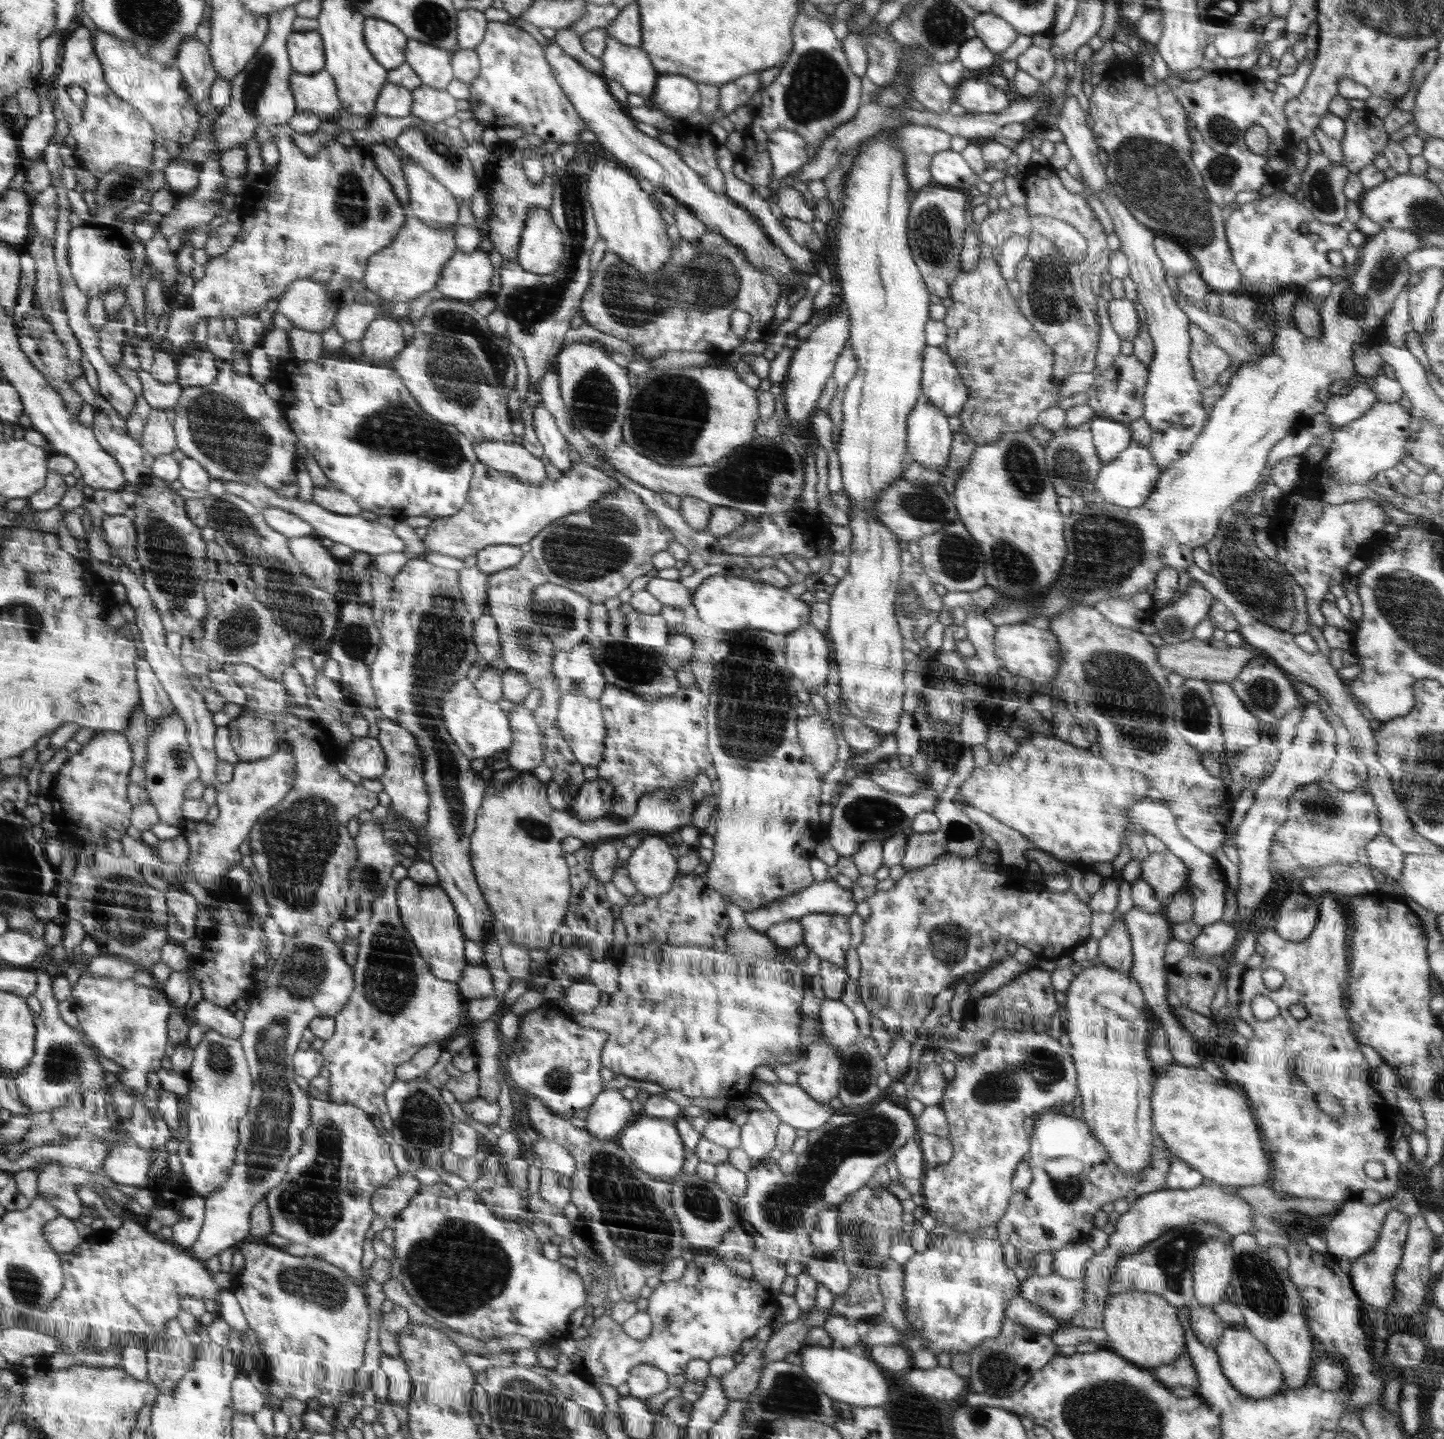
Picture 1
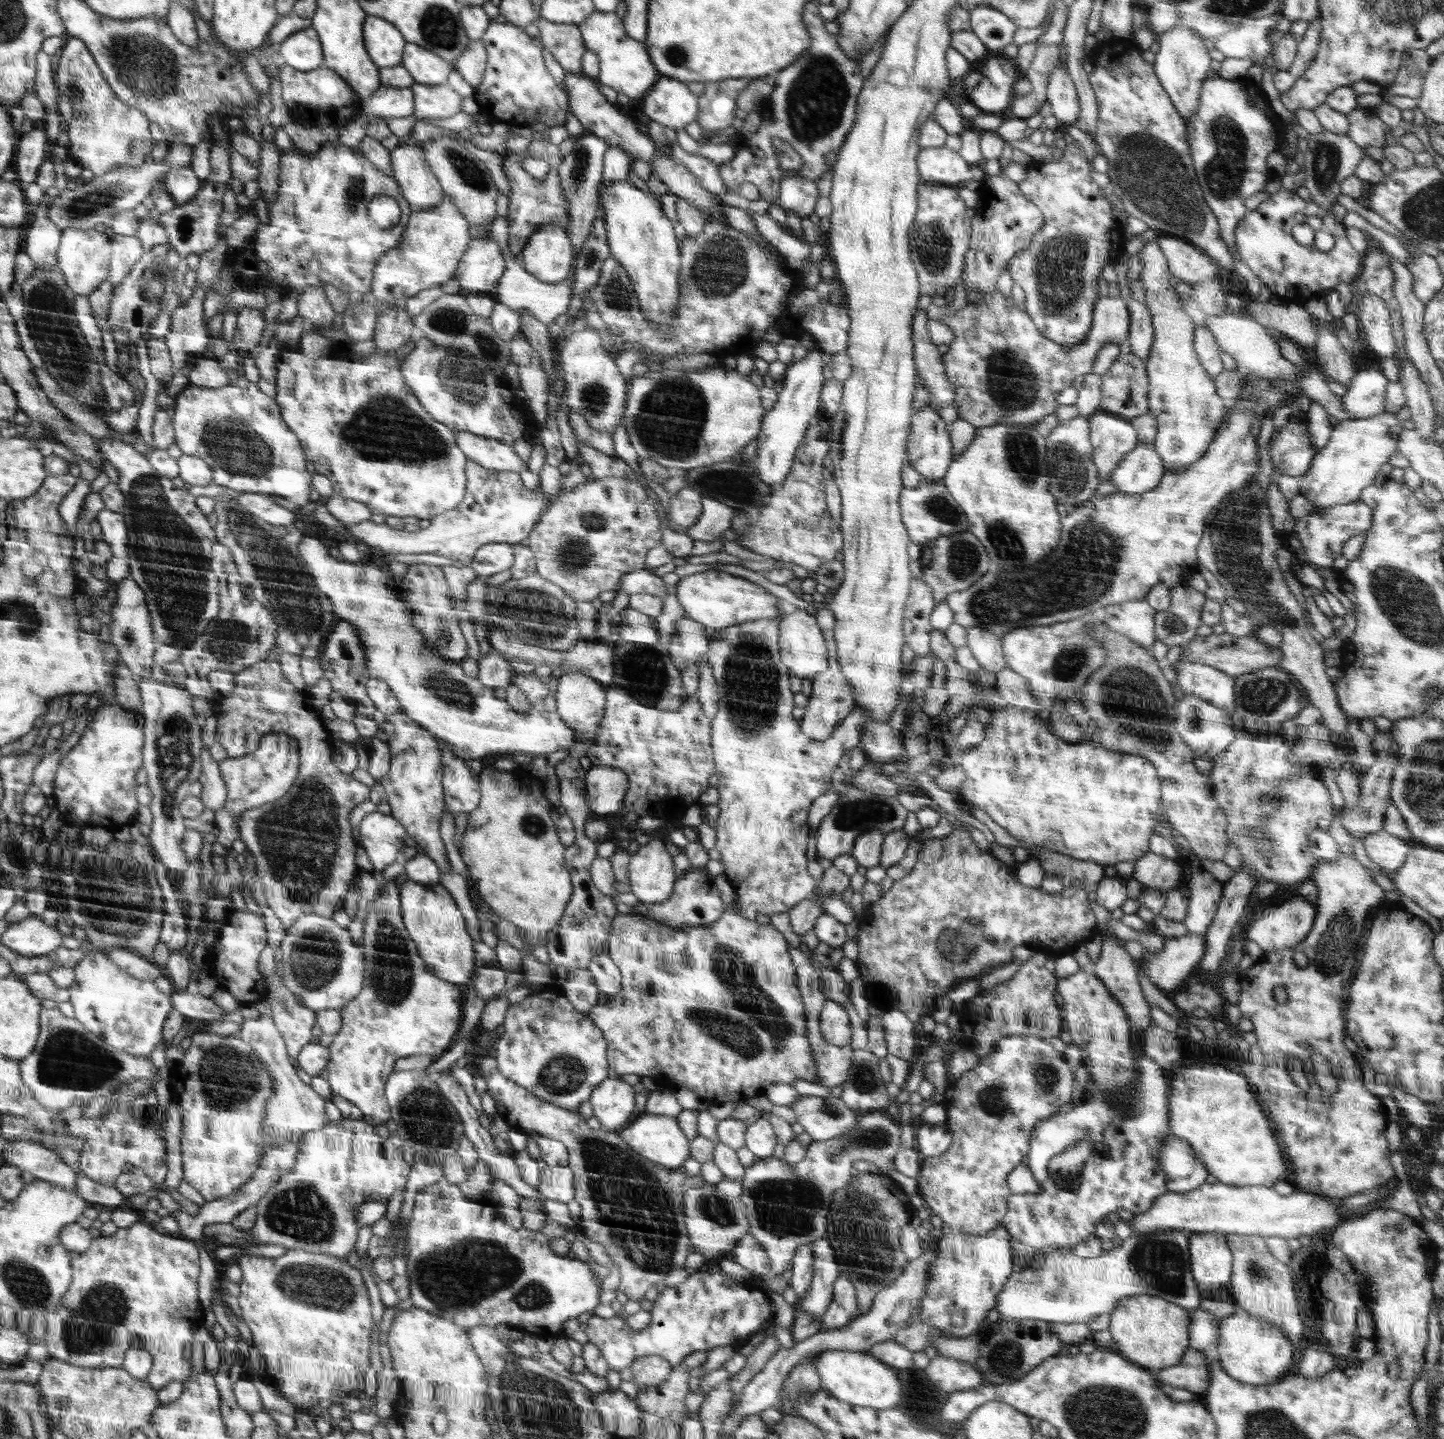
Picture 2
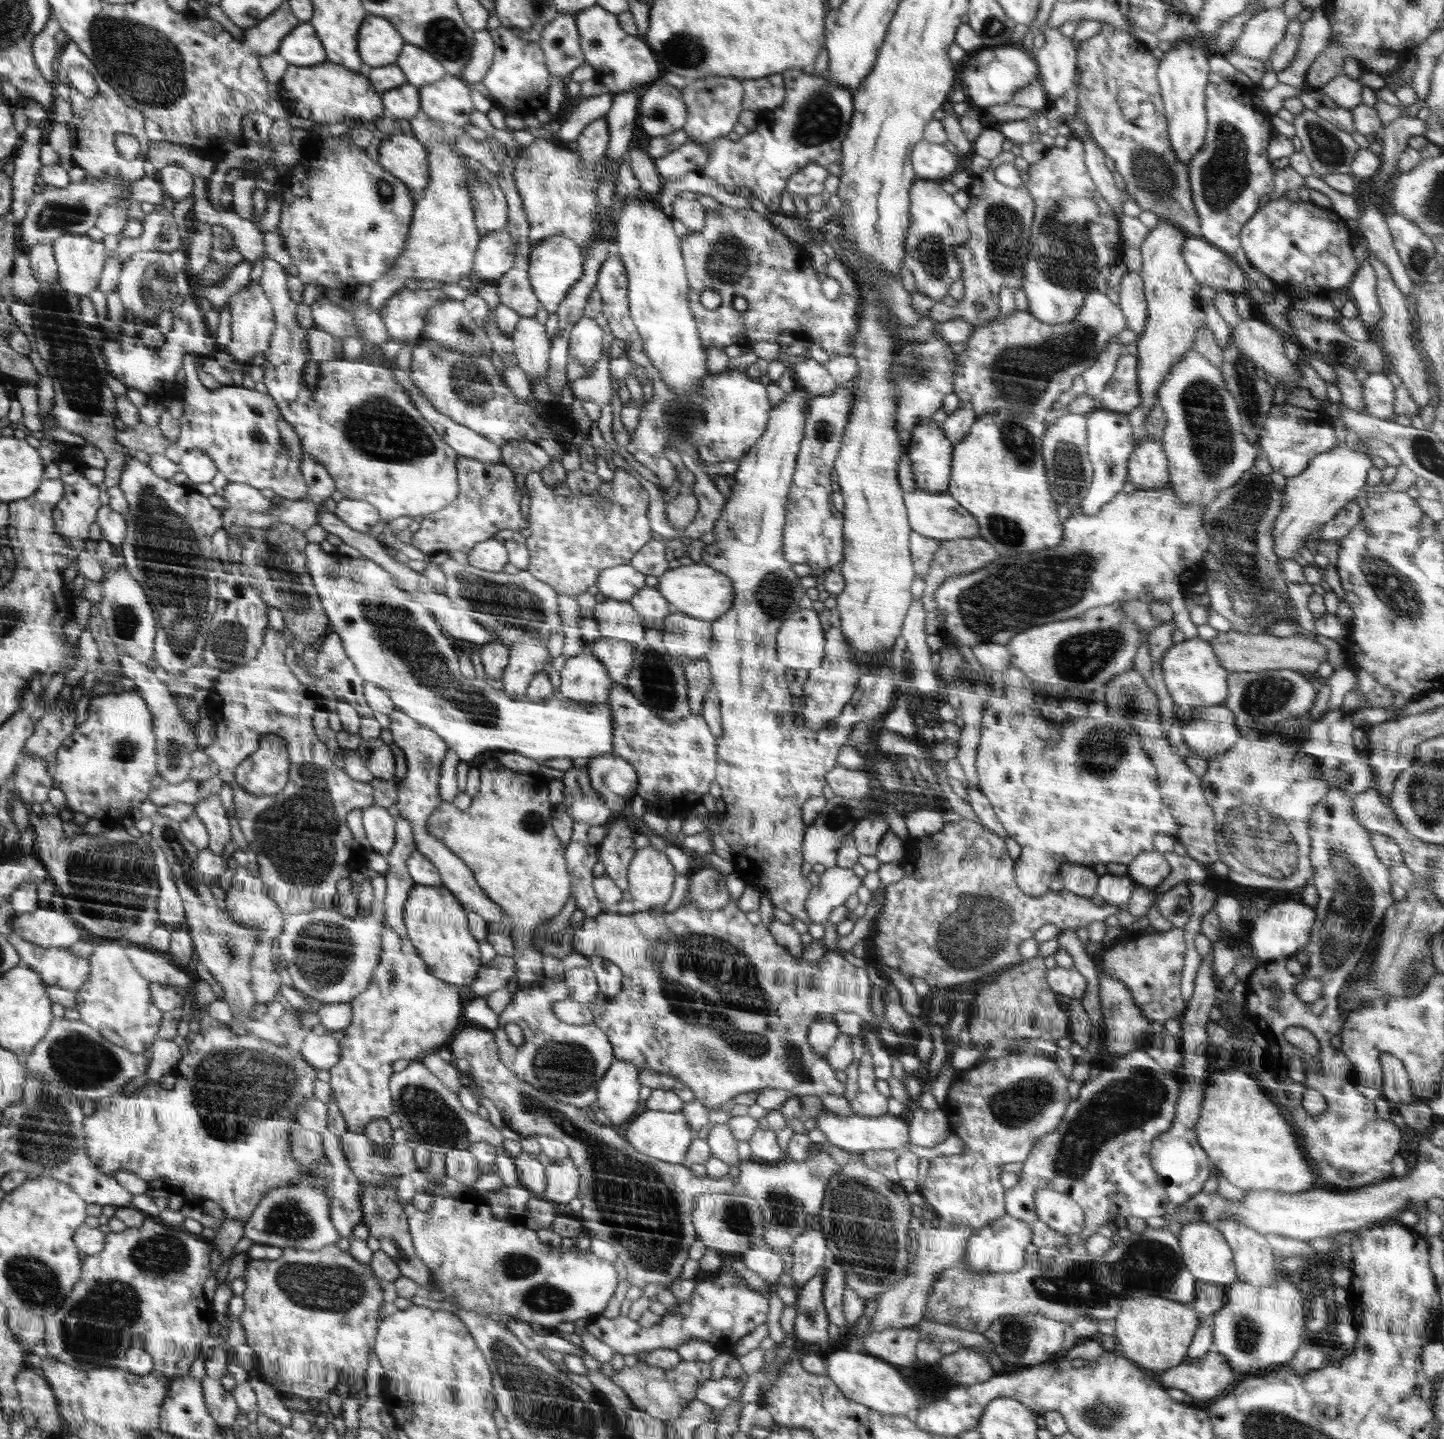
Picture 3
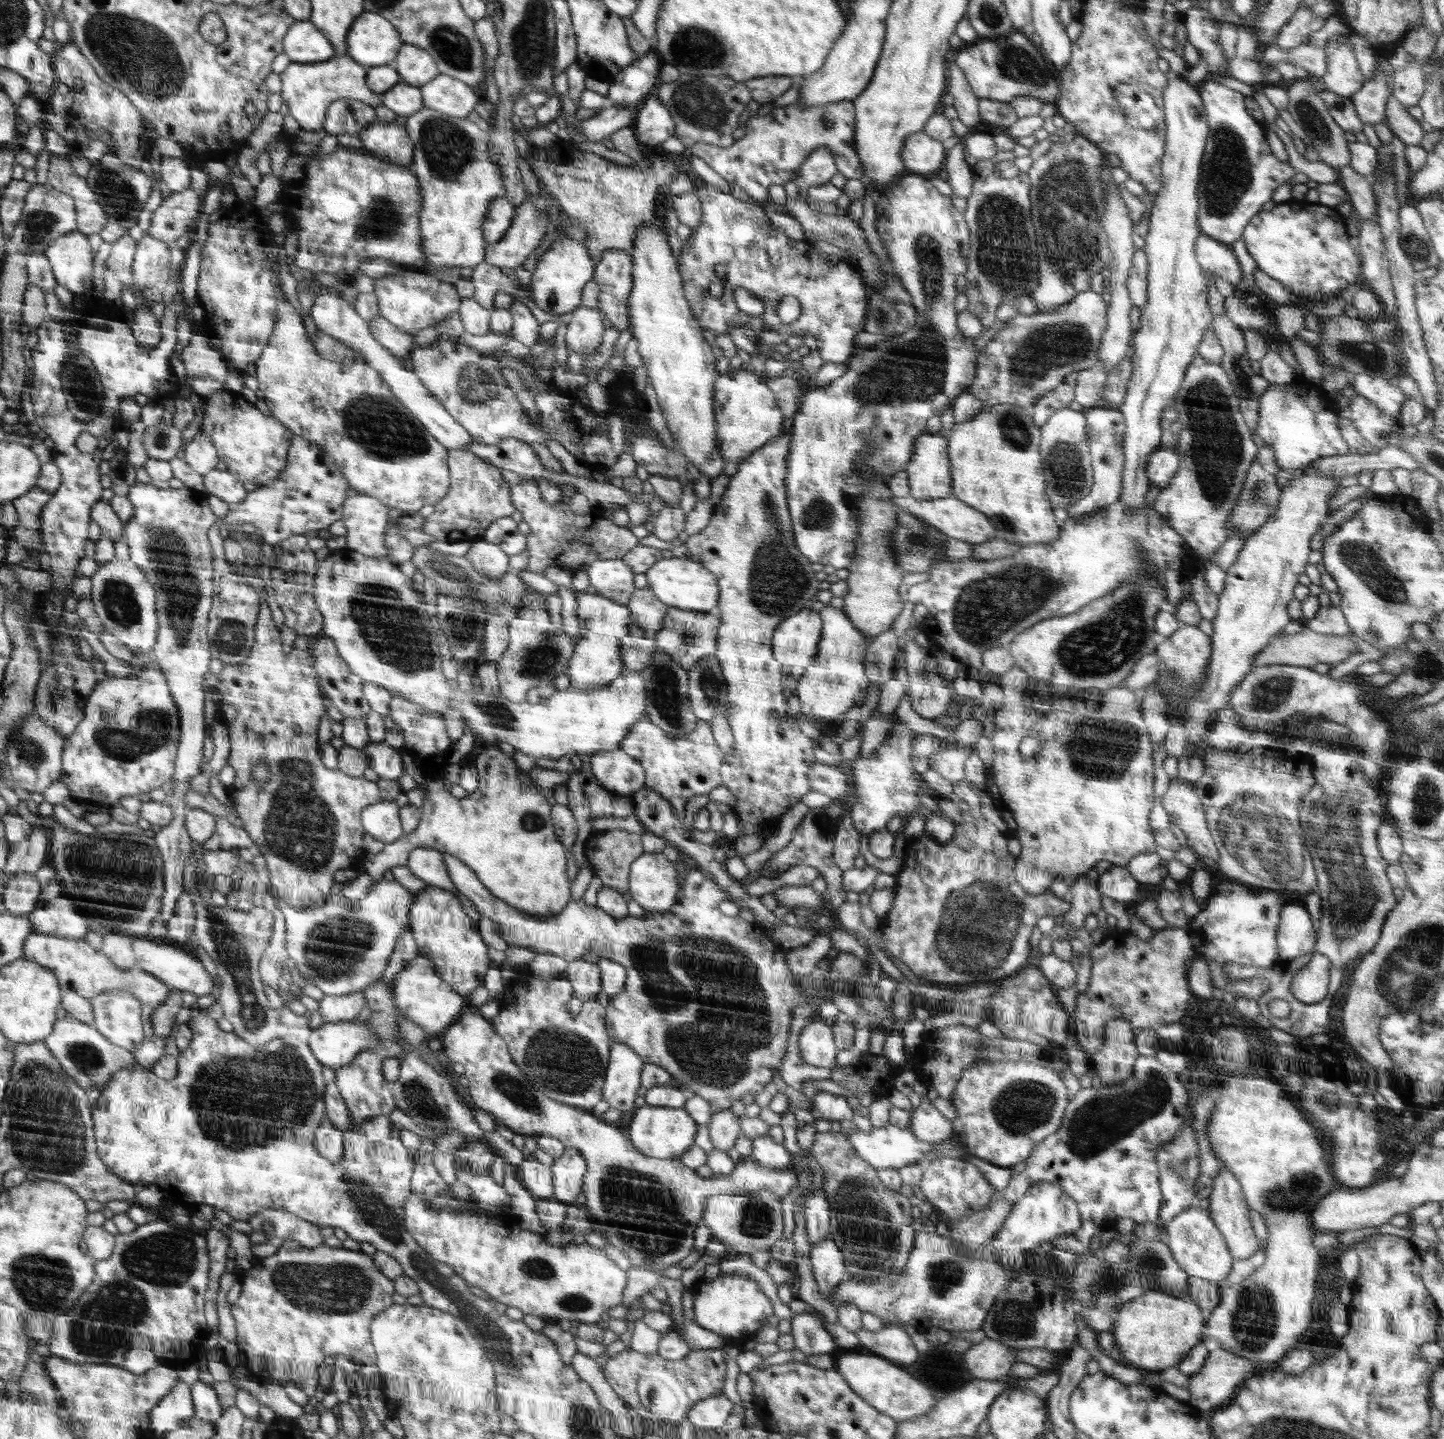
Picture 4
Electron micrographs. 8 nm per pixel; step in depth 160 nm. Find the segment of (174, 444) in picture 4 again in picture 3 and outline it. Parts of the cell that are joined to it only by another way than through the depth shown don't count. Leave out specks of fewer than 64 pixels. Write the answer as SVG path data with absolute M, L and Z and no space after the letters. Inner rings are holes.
M139 422L134 428L117 431L115 439L128 450L142 450L146 454L163 454L171 442L164 436L162 429Z

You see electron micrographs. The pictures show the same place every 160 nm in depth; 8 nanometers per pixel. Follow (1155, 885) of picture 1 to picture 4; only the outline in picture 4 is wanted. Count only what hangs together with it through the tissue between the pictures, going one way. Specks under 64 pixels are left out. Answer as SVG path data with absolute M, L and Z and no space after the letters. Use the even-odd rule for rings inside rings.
M1155 852L1137 854L1126 868L1138 883L1156 885L1168 876L1167 861Z

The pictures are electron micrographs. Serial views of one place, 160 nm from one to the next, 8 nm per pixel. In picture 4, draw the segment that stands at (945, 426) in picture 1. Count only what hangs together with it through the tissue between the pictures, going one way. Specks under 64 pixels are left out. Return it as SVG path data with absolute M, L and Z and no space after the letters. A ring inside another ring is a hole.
M940 432L922 433L914 443L913 455L905 471L910 496L918 500L950 496L953 478L946 437Z

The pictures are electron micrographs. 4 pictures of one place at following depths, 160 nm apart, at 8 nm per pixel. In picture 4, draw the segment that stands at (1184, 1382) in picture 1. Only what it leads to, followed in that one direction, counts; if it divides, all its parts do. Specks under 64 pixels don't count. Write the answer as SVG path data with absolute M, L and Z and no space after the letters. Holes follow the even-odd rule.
M1216 1349L1209 1352L1202 1368L1190 1376L1190 1396L1188 1404L1196 1406L1198 1411L1216 1410L1227 1398L1232 1399L1247 1378L1255 1374L1256 1362L1236 1356L1232 1352Z

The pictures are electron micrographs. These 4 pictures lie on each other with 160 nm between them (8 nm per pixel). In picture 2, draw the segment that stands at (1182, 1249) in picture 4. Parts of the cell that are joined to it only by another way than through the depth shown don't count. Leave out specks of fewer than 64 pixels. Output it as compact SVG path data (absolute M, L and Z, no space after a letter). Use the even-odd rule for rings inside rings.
M1195 1233L1189 1238L1191 1274L1202 1296L1216 1295L1223 1284L1229 1283L1232 1275L1233 1257L1224 1233Z

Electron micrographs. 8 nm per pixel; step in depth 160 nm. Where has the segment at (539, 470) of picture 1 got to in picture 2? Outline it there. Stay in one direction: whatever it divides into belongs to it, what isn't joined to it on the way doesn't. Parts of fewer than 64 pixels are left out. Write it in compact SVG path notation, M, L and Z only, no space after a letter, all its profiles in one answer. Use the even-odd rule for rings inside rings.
M456 431L456 442L469 460L492 470L516 471L527 469L512 445L496 438L486 438L468 431Z

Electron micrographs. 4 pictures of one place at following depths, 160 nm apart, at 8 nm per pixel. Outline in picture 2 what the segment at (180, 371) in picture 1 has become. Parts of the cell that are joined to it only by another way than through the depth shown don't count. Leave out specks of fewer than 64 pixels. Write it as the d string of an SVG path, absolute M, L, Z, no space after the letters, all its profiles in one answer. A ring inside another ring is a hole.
M196 358L187 367L189 384L209 388L223 388L228 385L231 374L227 374L221 364L212 358Z

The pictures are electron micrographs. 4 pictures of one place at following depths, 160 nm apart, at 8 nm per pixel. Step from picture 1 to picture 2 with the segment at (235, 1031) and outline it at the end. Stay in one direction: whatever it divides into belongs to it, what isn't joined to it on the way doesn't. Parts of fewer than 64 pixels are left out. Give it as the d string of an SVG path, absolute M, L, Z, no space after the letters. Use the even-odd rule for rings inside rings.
M173 990L170 995L172 1008L184 1015L187 1020L199 1020L206 1024L213 1021L224 1021L228 1014L221 1006L218 1006L210 997L200 993L190 994L186 990Z

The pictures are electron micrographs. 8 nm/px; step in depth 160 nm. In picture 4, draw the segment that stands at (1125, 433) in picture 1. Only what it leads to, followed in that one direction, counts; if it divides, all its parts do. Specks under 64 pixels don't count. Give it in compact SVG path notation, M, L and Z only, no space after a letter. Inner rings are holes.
M1092 407L1084 410L1086 434L1088 437L1091 465L1093 466L1093 485L1090 492L1066 509L1070 518L1082 517L1090 512L1098 512L1119 500L1122 490L1125 454L1122 440L1125 437L1125 418L1118 408Z

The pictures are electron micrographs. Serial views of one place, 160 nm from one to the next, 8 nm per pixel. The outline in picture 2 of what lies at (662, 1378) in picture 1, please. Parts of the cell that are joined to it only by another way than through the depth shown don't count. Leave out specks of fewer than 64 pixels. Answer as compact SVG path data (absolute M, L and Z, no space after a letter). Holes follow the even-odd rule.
M660 1356L638 1358L630 1368L634 1379L622 1381L619 1389L632 1398L635 1398L640 1389L664 1382L671 1371L670 1364Z

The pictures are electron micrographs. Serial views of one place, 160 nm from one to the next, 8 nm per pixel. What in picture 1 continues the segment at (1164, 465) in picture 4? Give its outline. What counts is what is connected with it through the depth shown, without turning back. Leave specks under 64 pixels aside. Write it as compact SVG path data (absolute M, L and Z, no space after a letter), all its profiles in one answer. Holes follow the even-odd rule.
M1131 442L1130 446L1118 454L1112 462L1106 463L1099 470L1095 480L1094 498L1111 502L1112 505L1123 506L1126 509L1139 507L1152 494L1160 473L1161 470L1158 468L1147 445Z

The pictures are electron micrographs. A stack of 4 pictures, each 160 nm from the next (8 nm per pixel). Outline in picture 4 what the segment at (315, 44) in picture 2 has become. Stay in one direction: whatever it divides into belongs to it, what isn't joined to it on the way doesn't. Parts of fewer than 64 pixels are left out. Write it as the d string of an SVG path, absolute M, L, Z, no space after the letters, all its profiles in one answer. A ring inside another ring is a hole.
M309 19L297 21L285 34L283 53L295 63L324 62L334 56L332 43Z

